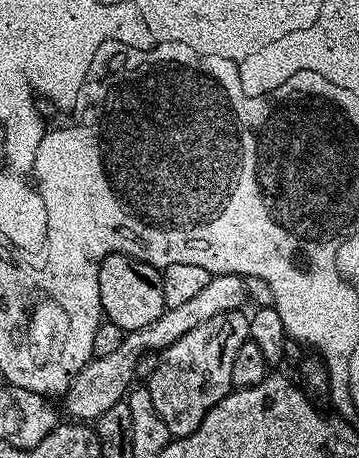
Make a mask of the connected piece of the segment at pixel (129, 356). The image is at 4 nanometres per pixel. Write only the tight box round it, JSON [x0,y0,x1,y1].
[64,275,247,421]

